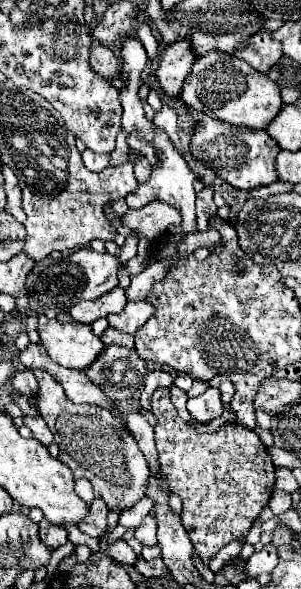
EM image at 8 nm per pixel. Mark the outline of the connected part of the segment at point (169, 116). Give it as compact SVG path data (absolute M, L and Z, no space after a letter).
M164 105L156 113L154 123L158 123L160 127L164 127L164 131L170 135L170 139L174 139L174 145L180 147L180 137L178 137L178 125L176 125L176 113L174 113L174 109L170 109L170 107Z

